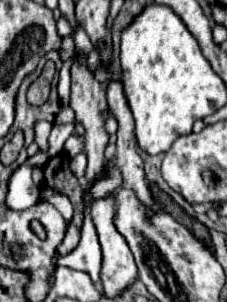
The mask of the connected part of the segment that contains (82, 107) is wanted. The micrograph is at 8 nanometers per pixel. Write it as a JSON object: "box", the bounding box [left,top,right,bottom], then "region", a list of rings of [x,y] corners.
{"box":[71,55,109,187],"region":[[[75,55],[75,61],[71,65],[71,109],[75,111],[77,121],[85,127],[85,155],[89,159],[87,175],[85,175],[85,181],[87,181],[85,187],[87,187],[103,171],[103,165],[105,165],[103,151],[105,151],[107,141],[109,141],[109,135],[103,129],[105,119],[109,117],[109,109],[107,109],[107,101],[105,101],[105,89],[95,79],[95,73],[89,69],[87,55]]]}

